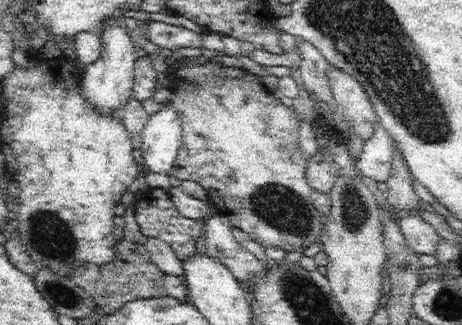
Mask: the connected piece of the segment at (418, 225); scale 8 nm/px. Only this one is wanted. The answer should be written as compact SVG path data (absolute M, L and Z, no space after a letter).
M408 212L398 217L400 231L408 246L419 254L433 254L440 237L437 230L424 221L417 212Z

